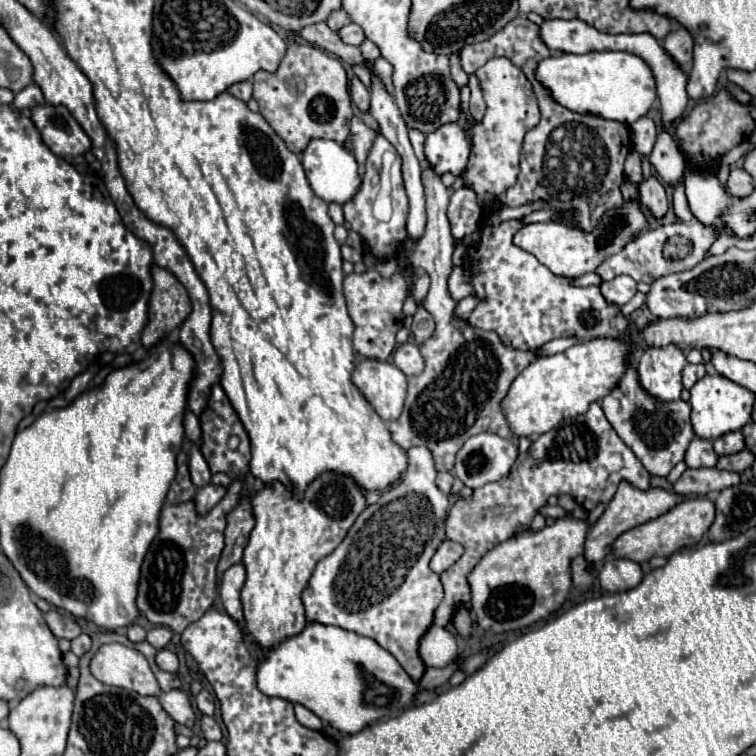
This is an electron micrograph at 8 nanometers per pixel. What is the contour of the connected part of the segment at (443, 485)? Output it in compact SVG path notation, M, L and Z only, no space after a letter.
M440 472L438 476L436 476L436 486L446 494L446 496L450 496L450 490L452 490L452 480L454 480L454 476L450 474L450 472Z

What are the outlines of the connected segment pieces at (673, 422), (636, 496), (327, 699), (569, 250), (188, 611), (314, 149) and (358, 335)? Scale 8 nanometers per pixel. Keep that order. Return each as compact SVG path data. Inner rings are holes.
M634 352L626 356L626 372L612 388L612 392L602 398L600 406L608 422L622 438L622 442L636 454L636 458L644 464L644 468L654 476L668 476L668 472L684 458L684 452L690 440L694 438L694 430L690 424L690 404L684 400L664 402L646 394L646 390L638 380Z
M622 480L620 486L618 486L618 490L616 490L616 494L614 494L612 500L608 502L604 514L596 520L596 524L590 528L590 532L588 532L588 536L586 536L586 552L584 552L586 560L588 560L590 564L600 562L604 556L608 556L610 544L612 544L622 532L626 532L626 530L630 530L630 528L634 528L634 526L640 526L640 524L644 524L644 522L648 522L648 520L654 520L654 518L658 518L658 516L662 516L662 514L666 514L668 510L672 510L672 508L674 508L678 502L682 502L682 500L684 500L684 496L682 496L682 494L676 494L676 492L672 492L672 490L664 490L664 488L640 490L640 488L632 486L630 482Z
M308 622L300 634L282 640L270 650L254 644L252 654L258 662L256 684L262 694L302 704L344 734L360 732L366 724L384 716L398 716L418 690L418 684L406 676L388 650L340 626Z
M632 198L624 200L620 208L606 210L598 224L600 226L596 226L592 232L584 232L582 228L576 228L568 222L534 222L516 232L514 244L526 248L526 252L534 254L554 274L578 278L586 272L594 272L606 258L618 254L626 244L630 244L648 226L648 214L644 212L638 198Z
M234 480L226 498L210 512L198 514L194 500L182 504L164 504L160 516L160 532L148 548L142 564L142 578L138 588L140 612L158 626L168 626L180 634L188 624L200 620L216 600L216 564L224 544L226 516L234 510L242 480Z
M322 138L310 140L300 154L300 162L310 182L310 188L314 190L316 196L320 196L326 202L338 202L338 204L348 202L358 190L358 184L362 182L354 154L334 140L322 140Z
M370 268L364 274L348 274L344 276L344 296L348 304L350 318L354 322L354 350L366 358L386 360L396 346L396 332L402 326L404 314L402 304L408 294L410 284L414 282L412 272L396 272L392 278L382 278L378 270Z

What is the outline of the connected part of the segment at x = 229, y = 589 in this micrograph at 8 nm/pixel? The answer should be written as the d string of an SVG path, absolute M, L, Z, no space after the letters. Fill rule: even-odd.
M234 564L234 568L228 568L224 572L222 578L222 586L220 586L220 600L224 610L228 612L228 616L232 620L236 620L238 624L244 622L244 614L242 614L242 604L240 604L240 588L242 588L242 564Z

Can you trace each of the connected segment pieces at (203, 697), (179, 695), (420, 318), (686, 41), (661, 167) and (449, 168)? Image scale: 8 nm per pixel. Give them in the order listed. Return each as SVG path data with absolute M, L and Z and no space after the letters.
M202 690L202 692L196 696L196 704L198 704L198 710L200 710L202 714L214 716L216 706L214 706L214 698L210 696L210 692L208 692L208 690Z
M170 690L166 694L162 694L160 698L164 710L176 720L176 722L182 722L186 726L194 726L194 720L196 720L196 714L190 706L190 696L184 692L184 690Z
M420 306L418 312L414 314L412 334L414 334L414 338L416 338L416 344L424 344L424 342L434 334L434 320L432 320L430 312L424 310L424 306Z
M680 26L678 30L670 32L664 38L664 48L666 48L666 52L670 52L670 56L674 56L674 60L678 60L678 64L684 64L684 62L692 60L694 40L692 40L690 32Z
M666 132L658 134L658 142L650 154L650 162L656 174L672 186L676 186L676 182L684 176L684 154L680 152L680 146L674 136Z
M456 122L442 124L438 130L426 136L426 158L438 174L462 174L462 168L466 168L468 154L470 146L464 128Z

